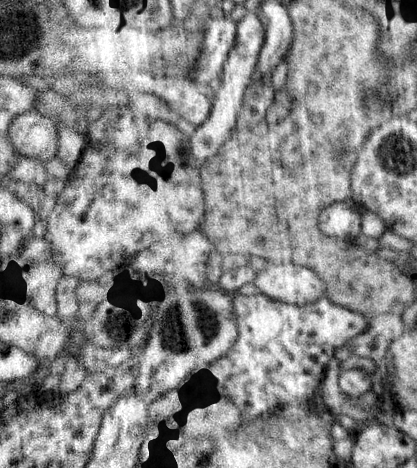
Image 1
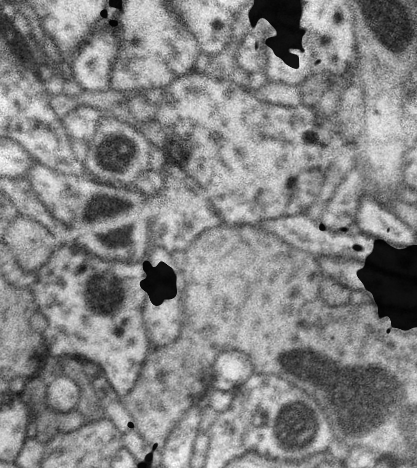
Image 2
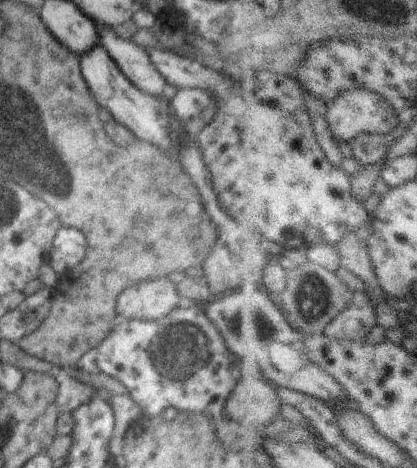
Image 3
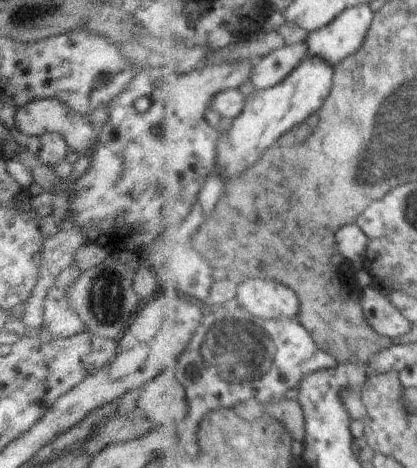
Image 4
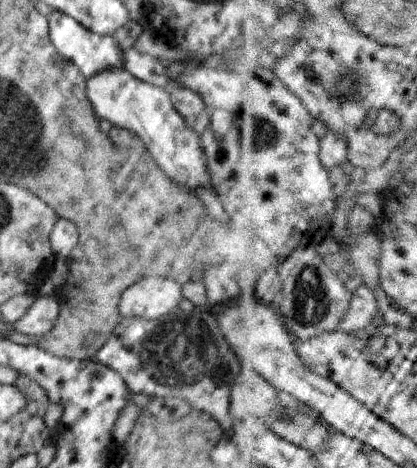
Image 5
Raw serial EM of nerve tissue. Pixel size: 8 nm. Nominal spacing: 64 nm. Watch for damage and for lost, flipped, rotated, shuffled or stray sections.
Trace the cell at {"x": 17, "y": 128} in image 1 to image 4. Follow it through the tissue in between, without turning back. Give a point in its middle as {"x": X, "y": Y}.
{"x": 41, "y": 116}

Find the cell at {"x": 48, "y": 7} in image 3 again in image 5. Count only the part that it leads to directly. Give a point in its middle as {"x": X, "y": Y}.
{"x": 90, "y": 52}

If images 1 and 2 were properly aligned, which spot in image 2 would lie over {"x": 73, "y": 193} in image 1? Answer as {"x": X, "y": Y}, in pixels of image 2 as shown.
{"x": 242, "y": 98}

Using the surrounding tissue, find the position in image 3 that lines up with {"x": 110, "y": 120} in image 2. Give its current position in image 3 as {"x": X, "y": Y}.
{"x": 346, "y": 295}

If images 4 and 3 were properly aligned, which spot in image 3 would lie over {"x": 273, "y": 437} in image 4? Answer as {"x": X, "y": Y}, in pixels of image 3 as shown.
{"x": 143, "y": 437}

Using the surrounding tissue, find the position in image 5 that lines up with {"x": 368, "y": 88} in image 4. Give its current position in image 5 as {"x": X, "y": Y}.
{"x": 48, "y": 88}

